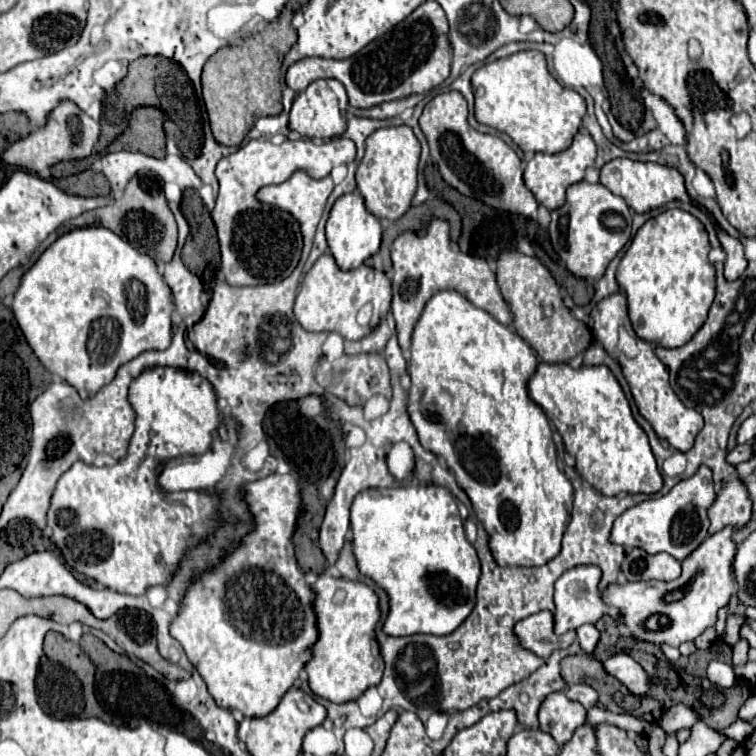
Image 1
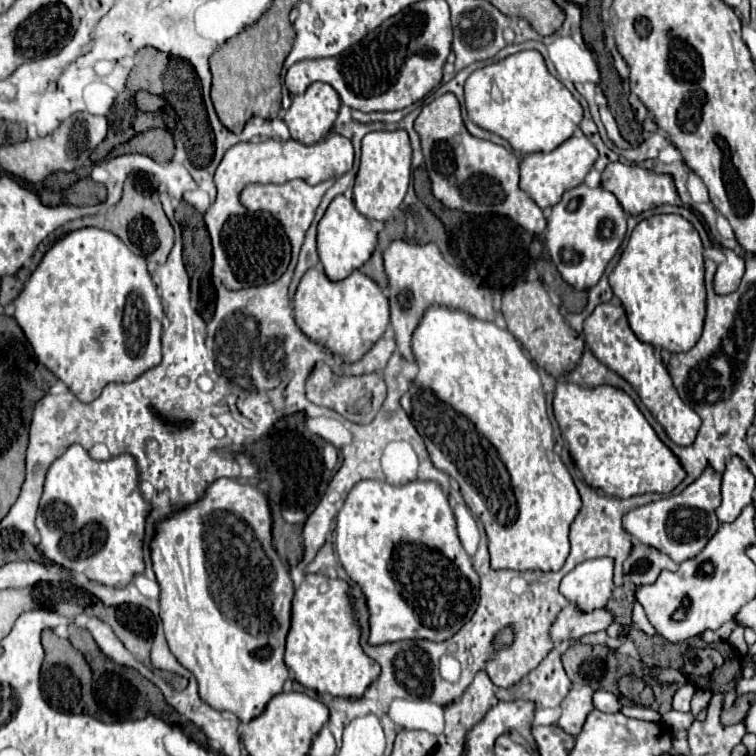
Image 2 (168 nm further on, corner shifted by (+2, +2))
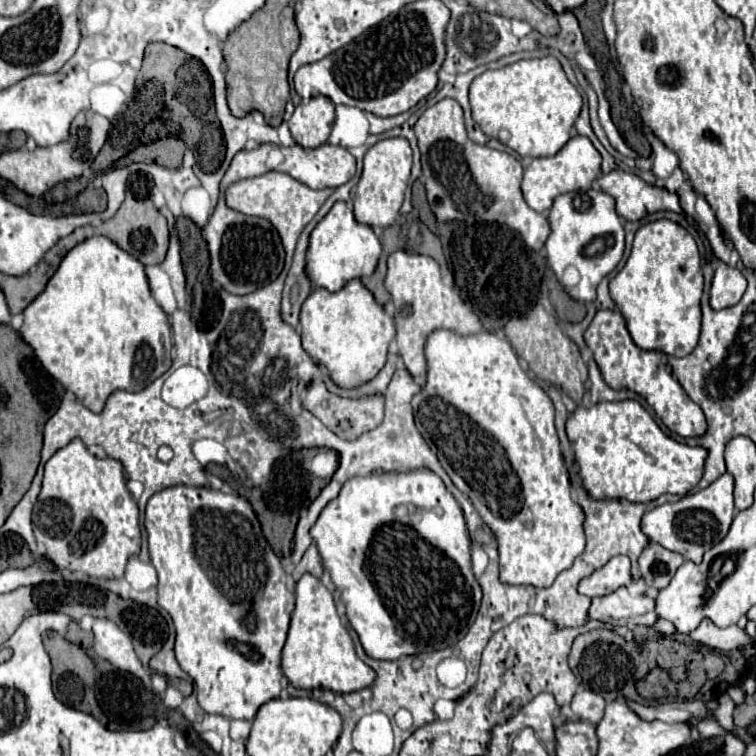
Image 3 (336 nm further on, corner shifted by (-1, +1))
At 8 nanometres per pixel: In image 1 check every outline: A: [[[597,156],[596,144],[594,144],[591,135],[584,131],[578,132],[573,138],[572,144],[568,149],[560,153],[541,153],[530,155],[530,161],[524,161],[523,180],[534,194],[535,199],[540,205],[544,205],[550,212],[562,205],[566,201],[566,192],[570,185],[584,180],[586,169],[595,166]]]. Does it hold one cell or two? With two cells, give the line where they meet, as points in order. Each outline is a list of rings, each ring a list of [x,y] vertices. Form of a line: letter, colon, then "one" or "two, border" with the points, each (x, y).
A: one

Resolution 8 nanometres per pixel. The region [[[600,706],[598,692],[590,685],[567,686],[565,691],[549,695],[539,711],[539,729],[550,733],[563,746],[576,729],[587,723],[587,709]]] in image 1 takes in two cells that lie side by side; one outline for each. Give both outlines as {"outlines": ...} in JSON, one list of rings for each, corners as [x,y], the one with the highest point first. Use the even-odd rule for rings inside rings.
{"outlines":[[[[577,684],[567,686],[565,690],[566,696],[569,696],[569,699],[577,700],[582,706],[586,709],[591,709],[599,704],[598,692],[590,685]]],[[[565,691],[549,695],[538,714],[539,729],[550,733],[563,746],[574,736],[576,729],[587,723],[587,709],[579,701],[569,699]]]]}

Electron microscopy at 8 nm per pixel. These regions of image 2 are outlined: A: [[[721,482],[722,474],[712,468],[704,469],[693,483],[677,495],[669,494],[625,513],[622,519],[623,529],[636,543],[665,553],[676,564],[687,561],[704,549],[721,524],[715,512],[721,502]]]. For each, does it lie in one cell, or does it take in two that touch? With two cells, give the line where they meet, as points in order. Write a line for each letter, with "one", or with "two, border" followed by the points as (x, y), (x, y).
A: one

